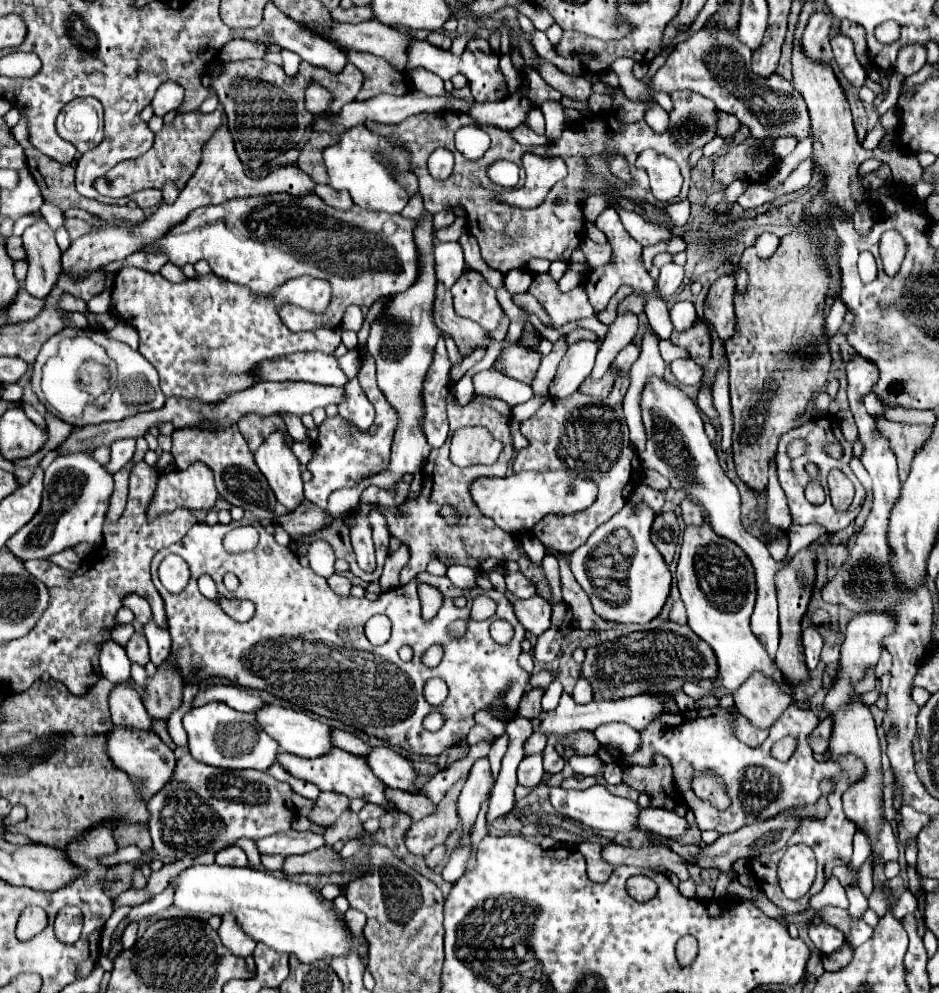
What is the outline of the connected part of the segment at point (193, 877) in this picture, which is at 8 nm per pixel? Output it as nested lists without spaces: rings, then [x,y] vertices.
[[[211,864],[211,866],[191,866],[185,872],[181,872],[177,878],[177,890],[175,890],[175,902],[173,906],[177,910],[181,910],[183,914],[235,914],[239,926],[257,942],[265,942],[269,948],[277,950],[277,952],[285,952],[285,954],[295,954],[297,960],[301,960],[303,964],[313,964],[313,962],[323,962],[325,958],[339,958],[339,956],[347,956],[347,954],[355,954],[359,958],[367,958],[369,954],[369,942],[365,938],[357,938],[345,918],[333,910],[335,904],[333,902],[323,902],[323,898],[305,884],[295,884],[287,878],[281,876],[273,876],[271,872],[261,872],[255,868],[233,868],[233,866],[219,866],[219,864]]]

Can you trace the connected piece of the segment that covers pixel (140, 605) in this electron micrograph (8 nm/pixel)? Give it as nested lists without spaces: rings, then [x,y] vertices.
[[[131,594],[131,596],[127,596],[127,598],[123,600],[123,606],[129,608],[129,610],[133,610],[135,618],[137,618],[141,624],[149,624],[149,620],[151,620],[151,606],[149,606],[149,602],[147,602],[145,598],[141,598],[141,596],[137,596],[137,594]]]

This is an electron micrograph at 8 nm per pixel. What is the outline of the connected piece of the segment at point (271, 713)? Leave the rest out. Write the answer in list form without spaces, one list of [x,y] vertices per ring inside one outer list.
[[[271,704],[257,710],[255,716],[257,716],[259,726],[279,742],[283,752],[289,752],[289,754],[295,754],[301,758],[317,758],[317,756],[325,756],[325,752],[329,752],[333,748],[333,744],[331,744],[333,728],[313,716],[307,716],[303,712],[295,712],[295,710],[283,708],[283,706],[271,706]]]

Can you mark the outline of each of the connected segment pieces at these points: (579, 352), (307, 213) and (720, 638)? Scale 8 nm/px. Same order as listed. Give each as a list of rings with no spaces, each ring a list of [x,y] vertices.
[[[596,341],[577,342],[567,348],[567,354],[563,356],[557,374],[549,386],[549,398],[565,398],[579,390],[583,380],[591,374],[595,354],[599,350]]]
[[[267,194],[267,196],[251,196],[251,198],[233,198],[233,200],[227,200],[225,204],[219,204],[219,206],[203,206],[203,208],[197,208],[189,214],[189,218],[181,224],[177,224],[175,228],[169,230],[169,234],[165,234],[161,240],[157,240],[155,244],[147,246],[147,250],[163,250],[169,254],[169,260],[173,264],[177,264],[179,268],[183,268],[185,264],[195,264],[199,260],[207,260],[211,270],[221,276],[223,280],[229,280],[233,284],[239,284],[239,286],[245,286],[249,288],[253,294],[257,296],[273,296],[275,288],[285,284],[287,280],[293,280],[293,278],[299,278],[299,276],[311,276],[311,278],[321,278],[321,280],[327,280],[331,284],[331,302],[327,306],[327,310],[323,314],[313,314],[313,312],[305,312],[301,308],[295,310],[295,306],[283,306],[279,310],[279,318],[281,322],[291,330],[291,332],[301,332],[301,330],[315,330],[315,328],[339,328],[341,324],[341,318],[345,314],[345,310],[355,304],[355,306],[371,306],[375,304],[377,300],[381,300],[381,296],[389,296],[389,294],[397,294],[397,292],[403,292],[405,288],[409,288],[417,276],[419,276],[419,260],[417,260],[417,248],[415,248],[415,242],[413,242],[413,230],[415,230],[415,220],[407,220],[403,218],[401,214],[385,214],[385,212],[369,212],[369,210],[363,210],[363,208],[349,208],[349,210],[337,210],[333,206],[327,206],[317,194],[309,194],[309,196],[293,196],[293,194]]]
[[[703,524],[699,528],[687,530],[685,532],[685,540],[681,546],[681,554],[679,554],[679,562],[677,562],[677,586],[681,592],[681,600],[685,602],[687,608],[687,624],[689,628],[701,638],[705,640],[717,658],[717,678],[713,680],[713,692],[717,688],[725,688],[729,692],[737,690],[753,672],[761,672],[767,678],[773,678],[773,682],[779,684],[779,688],[785,694],[793,694],[793,686],[785,680],[783,672],[779,672],[775,660],[771,660],[771,656],[767,656],[765,646],[753,636],[751,628],[749,628],[749,618],[755,606],[755,598],[757,598],[757,588],[755,588],[755,570],[747,558],[747,554],[731,540],[725,540],[723,536],[717,536],[713,532],[713,528],[709,528],[709,524]]]

